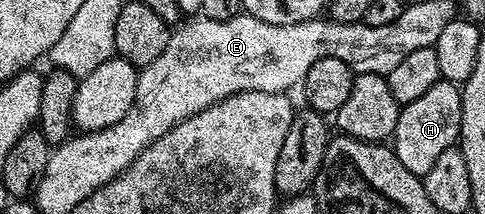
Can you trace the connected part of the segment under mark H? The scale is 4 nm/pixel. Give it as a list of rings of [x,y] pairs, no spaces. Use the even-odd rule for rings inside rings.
[[[440,80],[433,83],[433,87],[429,87],[429,91],[425,91],[425,95],[420,95],[417,99],[413,99],[413,103],[402,106],[397,115],[397,127],[393,138],[393,148],[397,159],[401,159],[401,167],[405,167],[405,171],[413,171],[413,175],[417,178],[423,178],[431,168],[433,163],[445,151],[456,148],[459,140],[459,132],[461,131],[461,103],[463,102],[463,90],[456,82]]]

